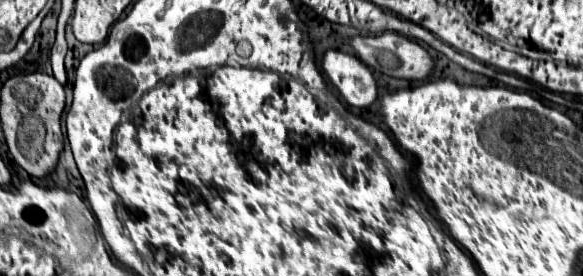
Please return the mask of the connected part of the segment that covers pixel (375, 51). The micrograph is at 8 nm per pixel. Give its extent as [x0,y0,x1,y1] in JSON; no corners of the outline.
[349,32,433,80]

